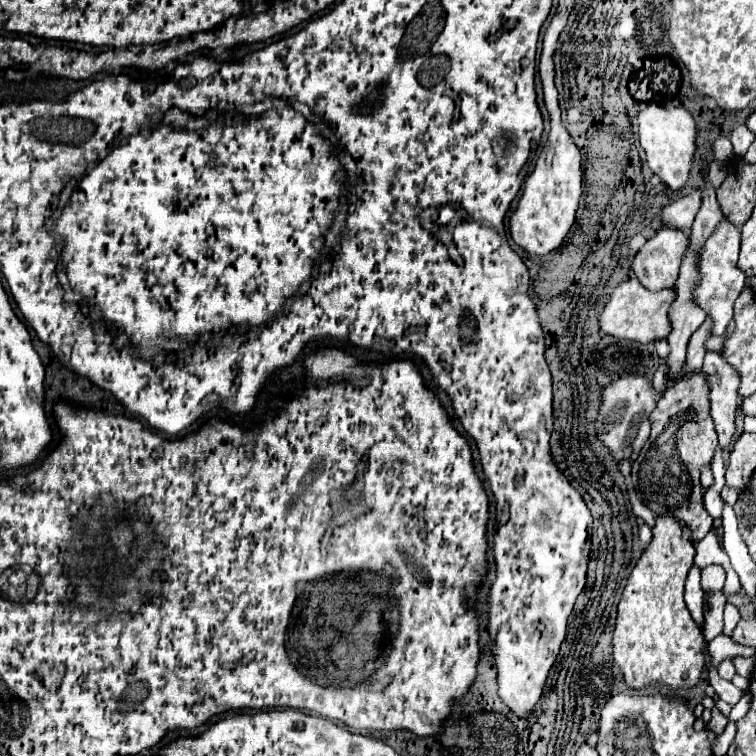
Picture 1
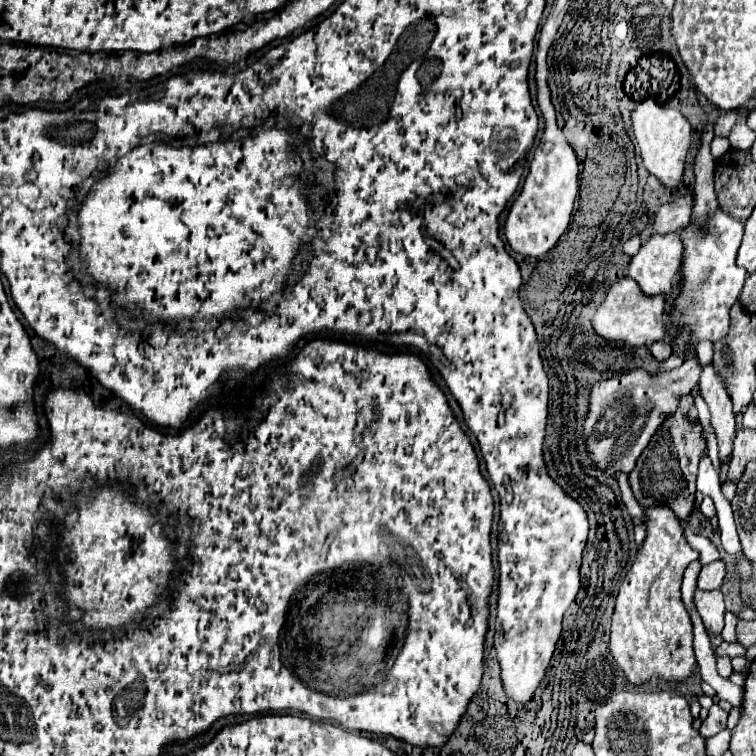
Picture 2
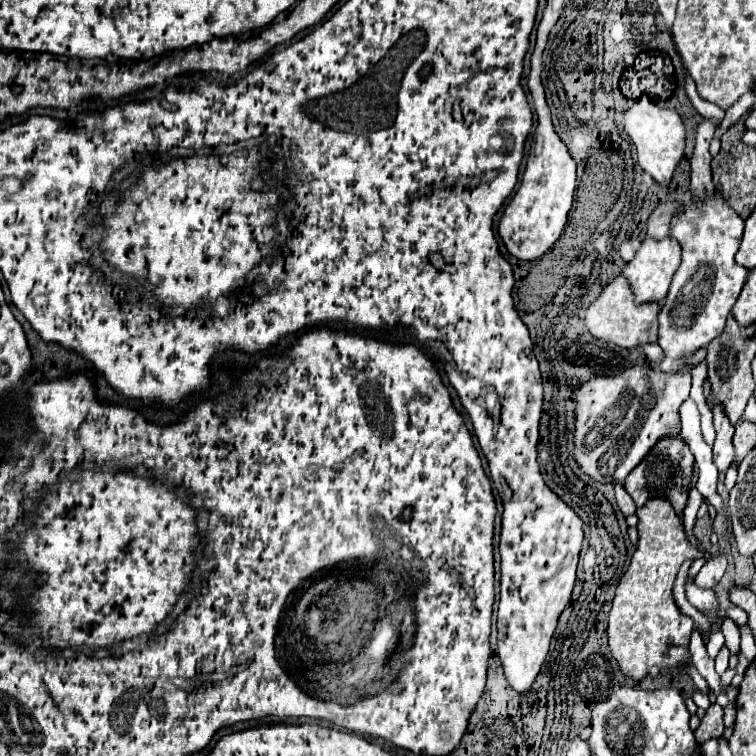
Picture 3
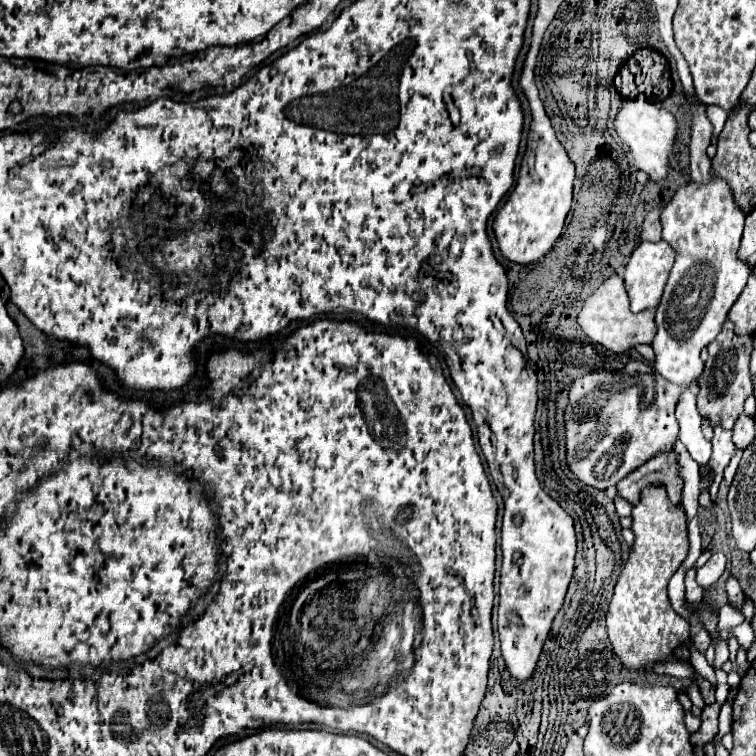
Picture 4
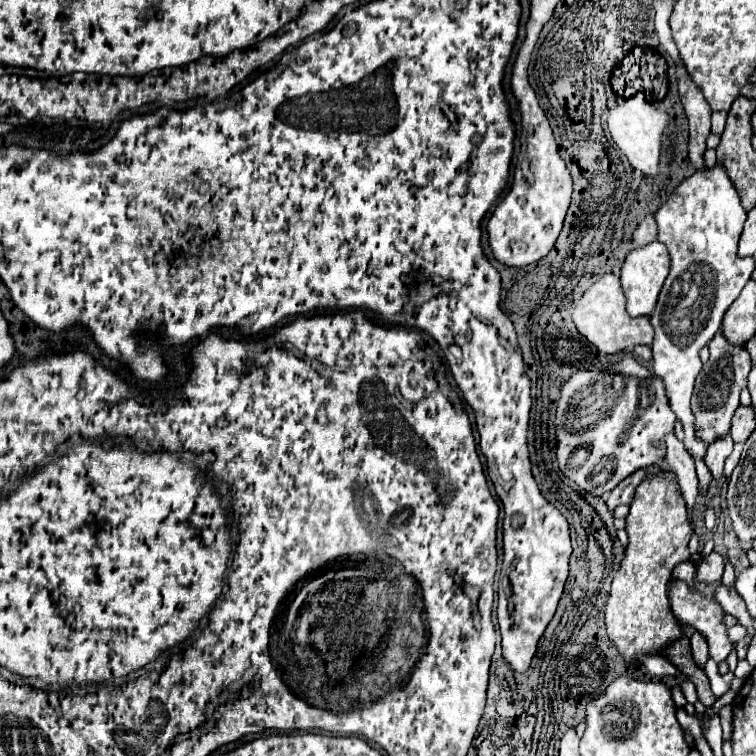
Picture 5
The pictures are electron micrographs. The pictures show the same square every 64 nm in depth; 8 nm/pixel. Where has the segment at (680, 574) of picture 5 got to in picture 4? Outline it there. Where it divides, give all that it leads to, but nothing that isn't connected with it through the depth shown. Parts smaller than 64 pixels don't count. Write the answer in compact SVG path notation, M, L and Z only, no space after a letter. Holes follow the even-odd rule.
M692 568L686 572L686 600L690 604L696 604L696 602L700 604L702 598L704 598L704 590L696 584L696 570Z

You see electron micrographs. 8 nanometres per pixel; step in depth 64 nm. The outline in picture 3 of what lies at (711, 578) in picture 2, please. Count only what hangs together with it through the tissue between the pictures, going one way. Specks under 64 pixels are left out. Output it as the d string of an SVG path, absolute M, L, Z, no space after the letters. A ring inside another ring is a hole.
M714 556L702 566L698 576L694 578L694 584L700 588L714 588L724 576L724 570L726 570L726 556Z

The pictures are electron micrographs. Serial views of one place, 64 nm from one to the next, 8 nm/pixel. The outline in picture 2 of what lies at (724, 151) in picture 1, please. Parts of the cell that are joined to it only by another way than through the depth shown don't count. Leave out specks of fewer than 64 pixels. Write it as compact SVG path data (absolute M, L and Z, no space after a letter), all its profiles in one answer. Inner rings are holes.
M715 136L711 142L710 149L715 159L721 158L730 149L730 142L726 137Z

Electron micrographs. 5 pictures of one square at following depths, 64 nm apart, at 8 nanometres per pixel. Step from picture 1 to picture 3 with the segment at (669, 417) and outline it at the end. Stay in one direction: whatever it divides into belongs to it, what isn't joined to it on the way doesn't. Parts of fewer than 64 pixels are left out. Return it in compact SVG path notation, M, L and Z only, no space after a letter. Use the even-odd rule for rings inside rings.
M680 434L666 436L642 458L640 466L636 466L628 474L624 486L628 494L634 498L636 506L644 506L652 498L664 498L674 506L676 514L682 516L688 502L688 492L692 488L692 472L694 472L694 456L690 452L690 446L684 442Z

